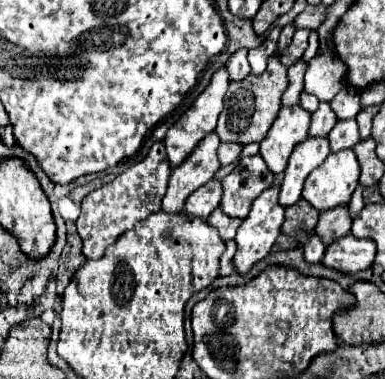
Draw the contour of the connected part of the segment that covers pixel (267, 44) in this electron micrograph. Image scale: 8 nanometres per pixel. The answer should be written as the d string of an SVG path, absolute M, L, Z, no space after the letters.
M273 27L267 35L267 39L253 51L249 51L247 59L251 65L251 75L261 75L267 67L267 59L277 51L277 39L279 39L279 27Z

